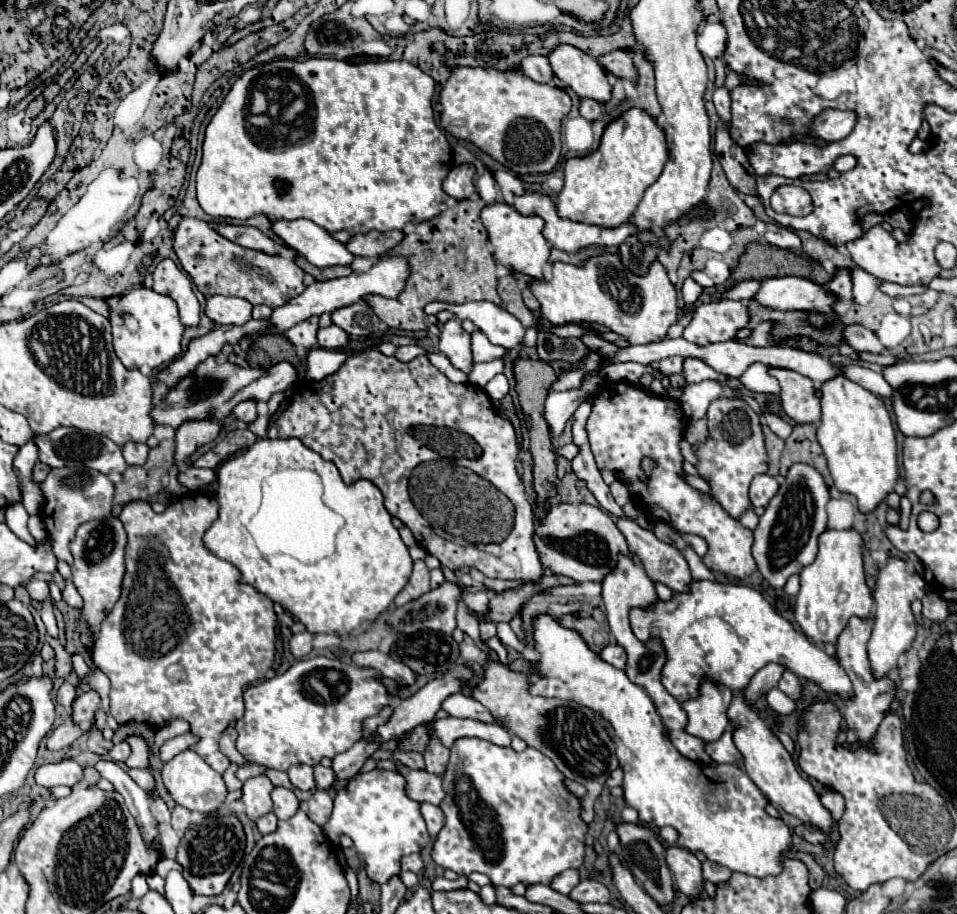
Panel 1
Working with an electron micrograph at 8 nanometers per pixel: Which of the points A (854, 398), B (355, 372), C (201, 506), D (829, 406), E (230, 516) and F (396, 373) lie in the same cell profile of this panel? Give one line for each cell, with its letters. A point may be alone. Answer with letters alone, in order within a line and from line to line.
A D
B F
C
E

